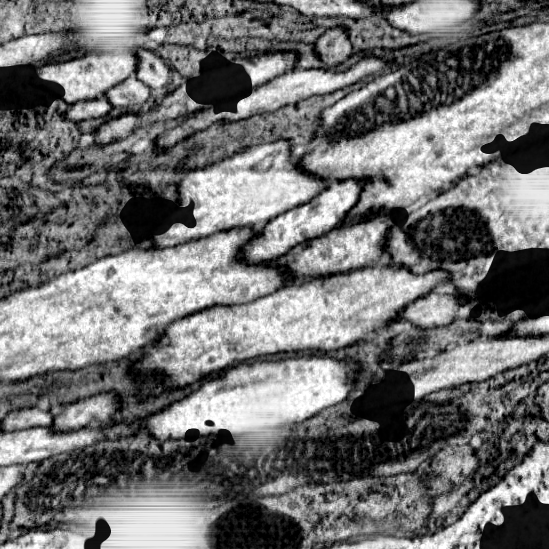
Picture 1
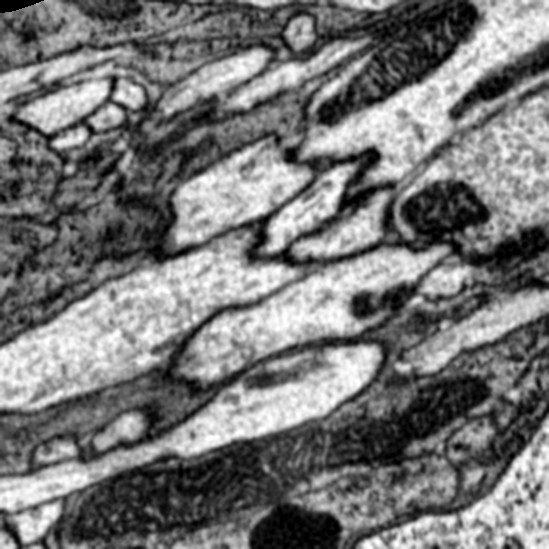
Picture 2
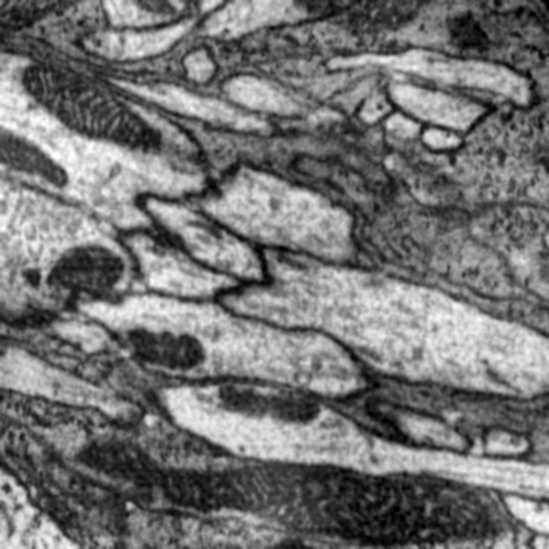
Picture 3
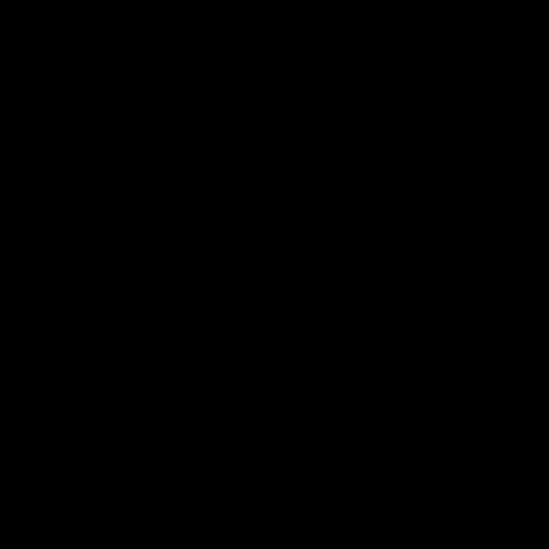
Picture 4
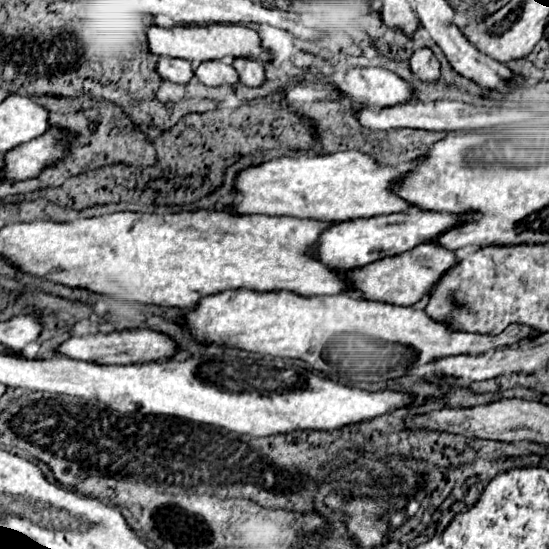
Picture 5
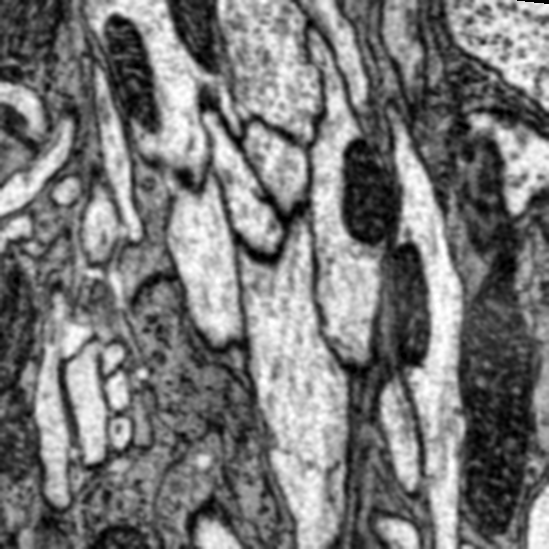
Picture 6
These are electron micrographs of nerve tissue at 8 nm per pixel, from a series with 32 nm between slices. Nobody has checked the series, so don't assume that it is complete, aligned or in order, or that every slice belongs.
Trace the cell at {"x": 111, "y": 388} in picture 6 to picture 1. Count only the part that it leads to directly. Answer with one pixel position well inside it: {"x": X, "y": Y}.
{"x": 132, "y": 93}

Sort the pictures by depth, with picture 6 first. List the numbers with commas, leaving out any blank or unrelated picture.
6, 5, 3, 2, 1

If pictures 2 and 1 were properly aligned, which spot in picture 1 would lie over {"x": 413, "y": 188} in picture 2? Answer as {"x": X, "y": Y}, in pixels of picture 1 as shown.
{"x": 425, "y": 210}

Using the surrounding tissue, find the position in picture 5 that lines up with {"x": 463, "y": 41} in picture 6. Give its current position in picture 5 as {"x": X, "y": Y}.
{"x": 503, "y": 478}

